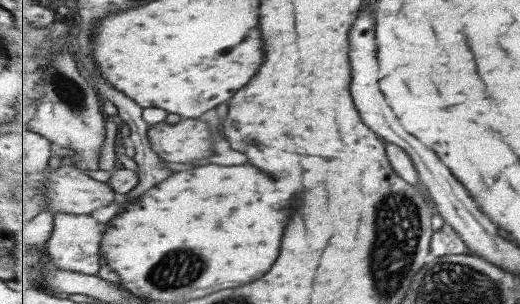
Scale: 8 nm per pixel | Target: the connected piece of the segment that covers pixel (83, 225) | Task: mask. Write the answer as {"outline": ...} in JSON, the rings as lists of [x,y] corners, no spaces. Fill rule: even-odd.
{"outline":[[[56,213],[55,227],[45,253],[48,262],[62,271],[95,276],[102,270],[101,244],[105,226],[88,214]]]}

